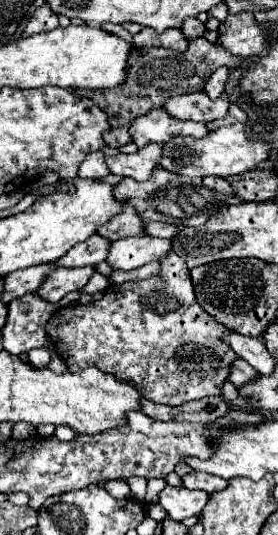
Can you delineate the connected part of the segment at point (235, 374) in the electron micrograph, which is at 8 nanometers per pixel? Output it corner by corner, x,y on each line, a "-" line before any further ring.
236,359
236,361
230,365
228,381
234,383
236,387
240,387
240,385
246,385
248,381
252,381
252,377
254,377
256,373
258,373
258,371
252,369
244,359

